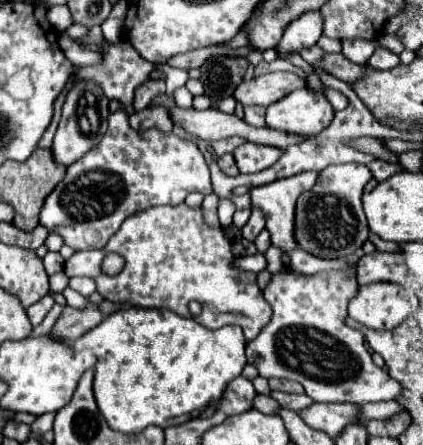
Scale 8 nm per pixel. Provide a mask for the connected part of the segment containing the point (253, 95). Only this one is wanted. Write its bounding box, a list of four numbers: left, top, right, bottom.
[234,72,306,106]

